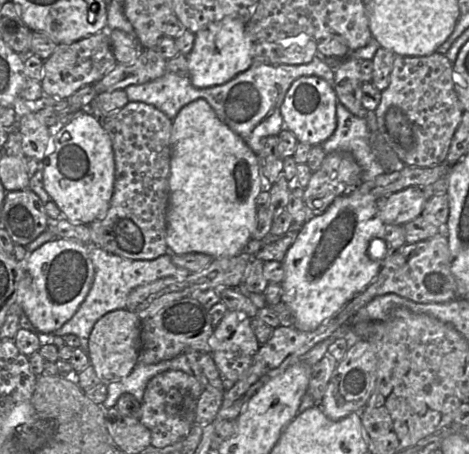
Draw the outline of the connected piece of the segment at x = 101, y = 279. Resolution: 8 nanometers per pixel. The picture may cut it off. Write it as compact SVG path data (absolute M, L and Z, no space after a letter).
M98 246L87 247L94 266L92 286L75 314L59 329L54 331L53 336L76 335L80 340L80 347L88 355L89 336L95 323L108 312L126 309L127 297L134 288L164 277L184 280L191 272L175 266L171 260L173 253L169 251L153 260L132 260L111 254Z

